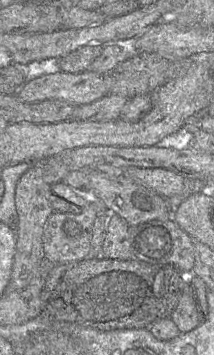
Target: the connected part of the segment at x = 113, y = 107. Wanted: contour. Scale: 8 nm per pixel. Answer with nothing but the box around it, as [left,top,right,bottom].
[72,94,127,122]

